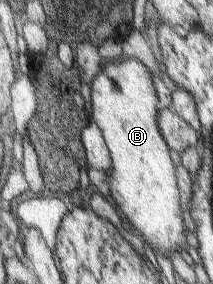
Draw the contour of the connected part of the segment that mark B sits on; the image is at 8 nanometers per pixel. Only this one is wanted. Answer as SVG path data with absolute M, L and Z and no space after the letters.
M123 56L114 62L105 62L94 80L94 118L102 128L106 142L112 150L113 170L107 175L111 193L118 208L128 218L132 228L146 238L146 246L162 250L166 256L172 250L184 250L186 244L187 212L181 203L181 190L178 184L177 166L172 162L170 147L164 138L159 124L161 100L157 95L155 77L150 70L136 58Z

